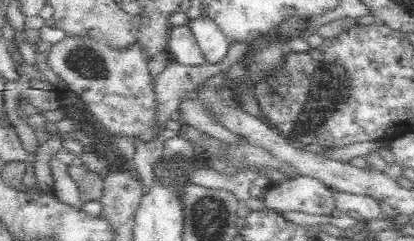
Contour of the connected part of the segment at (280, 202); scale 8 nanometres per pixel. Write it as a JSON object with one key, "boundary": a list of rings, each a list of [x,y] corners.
{"boundary":[[[297,176],[289,182],[272,184],[264,189],[259,202],[267,211],[279,214],[299,211],[313,215],[331,215],[336,210],[329,189],[314,183],[310,176]]]}

